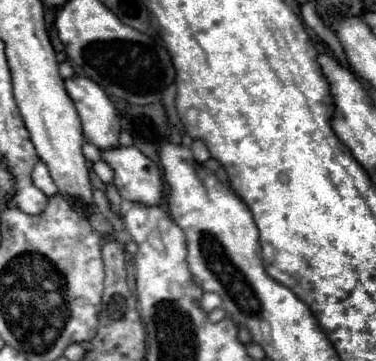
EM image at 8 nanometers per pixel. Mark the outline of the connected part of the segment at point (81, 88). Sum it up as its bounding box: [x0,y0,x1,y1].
[65,76,121,150]

